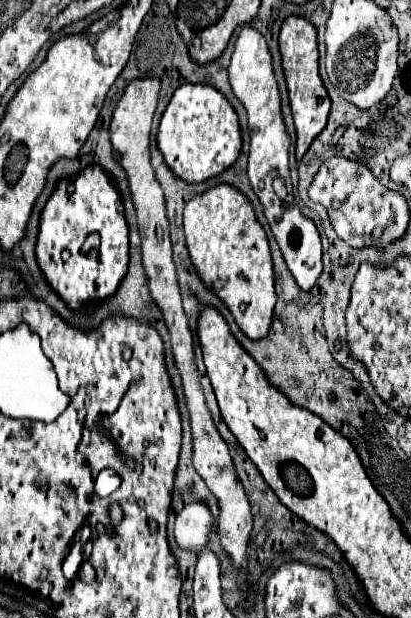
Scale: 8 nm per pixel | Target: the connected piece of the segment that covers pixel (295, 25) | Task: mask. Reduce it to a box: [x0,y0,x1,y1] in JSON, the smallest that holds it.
[279,16,329,160]

